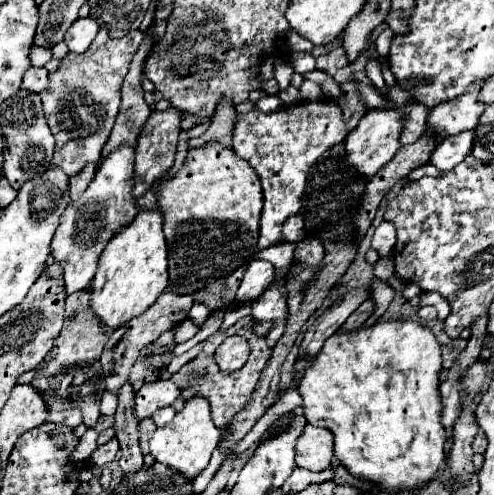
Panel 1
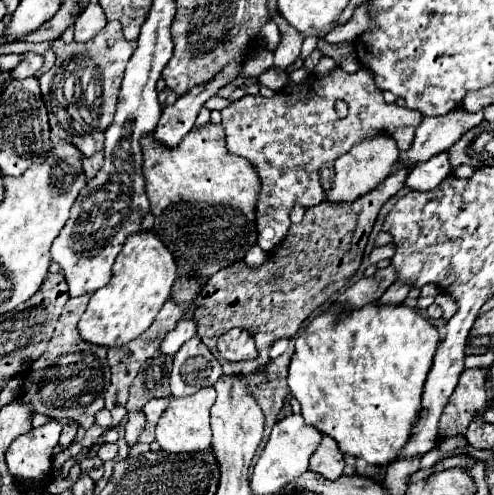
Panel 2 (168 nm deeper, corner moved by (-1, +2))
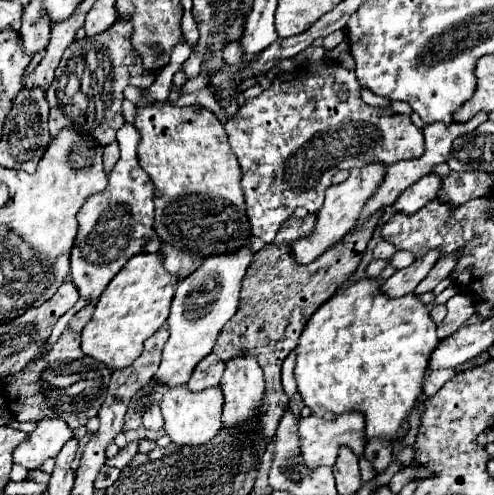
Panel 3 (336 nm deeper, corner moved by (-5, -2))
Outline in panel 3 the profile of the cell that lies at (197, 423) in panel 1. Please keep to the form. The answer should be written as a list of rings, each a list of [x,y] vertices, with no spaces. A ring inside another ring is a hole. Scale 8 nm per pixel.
[[[186,386],[170,388],[160,402],[162,416],[164,416],[164,430],[172,438],[172,442],[176,442],[180,446],[184,446],[184,444],[200,446],[200,444],[208,442],[222,428],[222,420],[220,420],[222,404],[224,404],[222,390],[218,386],[202,390],[202,392],[192,392]]]

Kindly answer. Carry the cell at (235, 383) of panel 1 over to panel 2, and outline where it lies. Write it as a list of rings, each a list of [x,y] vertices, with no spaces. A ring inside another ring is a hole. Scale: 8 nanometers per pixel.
[[[232,328],[218,340],[218,350],[222,350],[222,358],[228,360],[256,360],[256,346],[252,336],[242,328]]]

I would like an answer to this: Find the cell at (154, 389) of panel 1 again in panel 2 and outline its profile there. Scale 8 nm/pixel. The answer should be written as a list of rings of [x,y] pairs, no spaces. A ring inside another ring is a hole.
[[[142,410],[128,412],[128,422],[126,422],[126,434],[124,434],[124,438],[126,438],[126,442],[130,446],[138,442],[138,436],[144,430],[144,424],[146,424],[146,418],[144,418]]]

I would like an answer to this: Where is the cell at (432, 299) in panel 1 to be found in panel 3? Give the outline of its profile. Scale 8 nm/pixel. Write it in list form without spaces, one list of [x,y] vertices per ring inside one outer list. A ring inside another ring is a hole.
[[[456,294],[454,298],[448,300],[446,306],[448,306],[448,314],[438,324],[438,336],[440,336],[440,340],[444,340],[452,332],[456,332],[476,312],[474,306],[472,306],[472,298],[468,298],[466,294]]]

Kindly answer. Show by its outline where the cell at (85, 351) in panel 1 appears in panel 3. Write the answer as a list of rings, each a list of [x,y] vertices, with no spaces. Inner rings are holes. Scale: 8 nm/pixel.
[[[88,304],[80,312],[72,316],[68,326],[64,328],[58,342],[48,350],[48,354],[36,358],[18,374],[10,374],[6,378],[6,406],[10,414],[18,422],[38,422],[42,418],[62,418],[72,430],[84,426],[92,416],[98,414],[104,398],[106,388],[110,382],[110,370],[100,364],[98,360],[92,360],[80,350],[80,332],[84,324],[92,318],[94,306]]]

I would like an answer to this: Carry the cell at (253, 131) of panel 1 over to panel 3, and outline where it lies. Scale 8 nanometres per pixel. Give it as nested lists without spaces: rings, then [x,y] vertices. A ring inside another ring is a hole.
[[[328,58],[304,62],[290,72],[280,72],[268,90],[264,90],[258,98],[246,100],[236,118],[228,120],[224,126],[232,152],[238,156],[242,168],[242,190],[252,234],[262,238],[266,244],[274,242],[280,224],[292,216],[298,206],[306,208],[308,212],[316,212],[322,206],[324,192],[332,184],[332,176],[336,172],[362,168],[374,162],[390,166],[394,162],[414,160],[424,154],[422,130],[412,124],[410,116],[396,114],[392,108],[372,108],[364,104],[360,90],[356,88],[354,72],[336,62],[328,62]],[[342,86],[348,90],[346,100],[338,100],[338,90]]]

